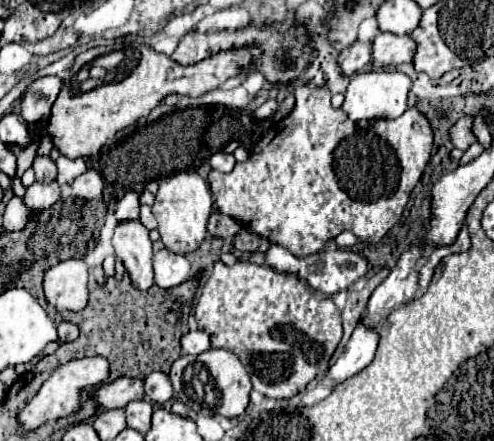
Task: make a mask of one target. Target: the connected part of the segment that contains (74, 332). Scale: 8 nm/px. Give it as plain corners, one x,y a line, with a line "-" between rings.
69,321
59,323
57,331
59,331
59,341
65,341
65,343
79,337
79,327
75,323
69,323

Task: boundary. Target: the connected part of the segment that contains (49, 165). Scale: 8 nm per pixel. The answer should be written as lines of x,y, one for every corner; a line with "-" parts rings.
39,155
35,157
33,161
33,171
35,171
35,177
37,181
43,181
43,183
49,183
57,177
57,167
55,163
51,161
49,155

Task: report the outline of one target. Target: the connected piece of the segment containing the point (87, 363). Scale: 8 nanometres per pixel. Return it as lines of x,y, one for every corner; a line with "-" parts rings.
83,357
61,365
41,385
35,399
23,409
23,413
19,415
19,423
45,423
54,418
59,419
76,413
80,409
81,389
101,385
107,377
109,377
109,363
103,357

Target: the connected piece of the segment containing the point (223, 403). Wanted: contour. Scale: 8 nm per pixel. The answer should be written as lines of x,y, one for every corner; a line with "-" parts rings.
209,349
199,353
199,357
179,357
171,365
169,379
175,389
175,397
205,415
223,415
223,417
239,417
245,413
251,393
251,379
241,359
229,349

